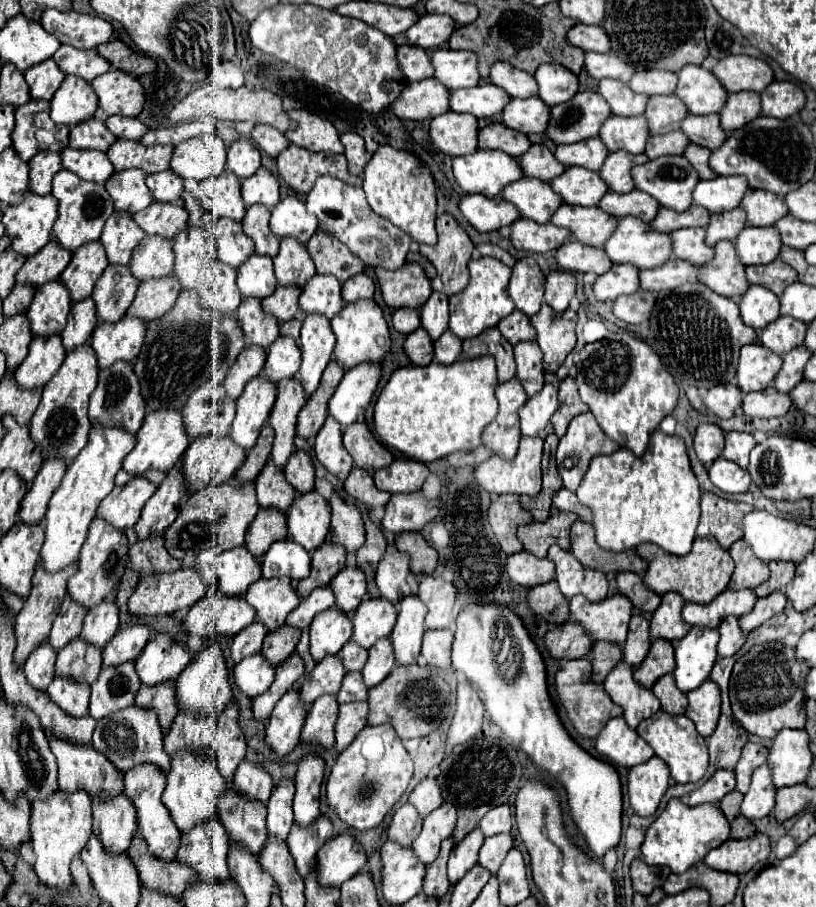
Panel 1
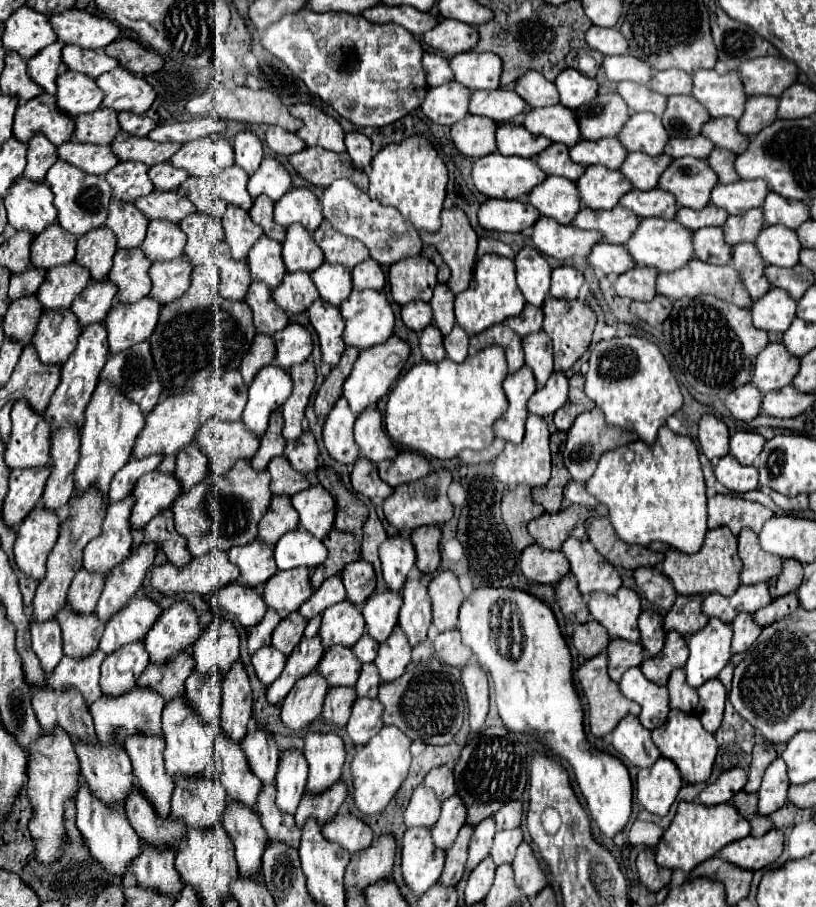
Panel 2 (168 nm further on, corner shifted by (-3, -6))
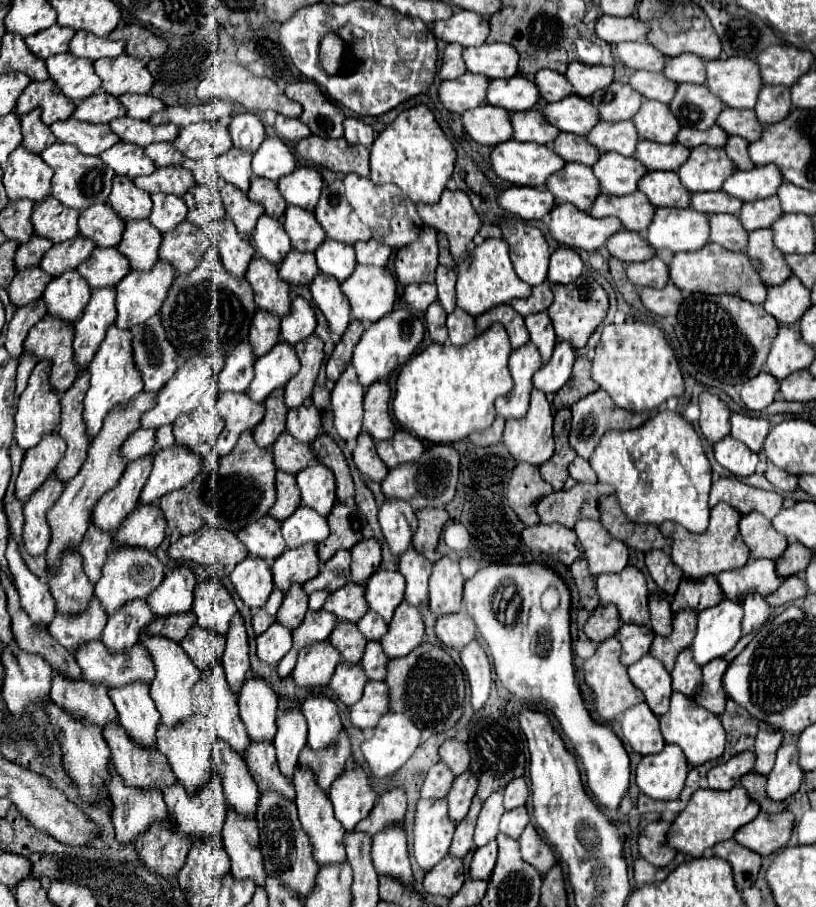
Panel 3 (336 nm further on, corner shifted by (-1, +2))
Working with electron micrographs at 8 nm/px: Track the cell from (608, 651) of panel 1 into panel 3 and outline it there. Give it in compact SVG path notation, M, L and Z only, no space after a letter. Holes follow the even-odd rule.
M622 625L616 637L622 643L620 663L628 667L648 653L650 643L654 639L654 633L646 625Z

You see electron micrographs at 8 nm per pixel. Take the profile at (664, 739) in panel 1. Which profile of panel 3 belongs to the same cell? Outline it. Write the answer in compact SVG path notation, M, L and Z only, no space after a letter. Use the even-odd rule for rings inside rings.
M672 693L670 711L664 717L660 717L660 731L662 731L662 737L666 743L678 745L684 751L690 767L698 767L724 753L726 733L724 733L720 719L716 715L712 715L710 711L706 711L704 707L696 705L694 699L686 697L682 693Z

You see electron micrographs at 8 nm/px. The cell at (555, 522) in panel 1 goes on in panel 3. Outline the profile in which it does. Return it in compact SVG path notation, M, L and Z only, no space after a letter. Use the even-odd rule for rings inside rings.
M596 483L596 485L574 485L568 491L550 493L536 505L536 513L540 523L552 525L560 523L568 529L576 525L580 519L598 519L598 499L602 495L610 495L612 487Z

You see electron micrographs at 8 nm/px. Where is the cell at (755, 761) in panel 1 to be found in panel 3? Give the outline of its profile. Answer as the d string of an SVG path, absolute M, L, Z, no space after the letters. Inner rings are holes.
M762 729L756 737L756 765L754 765L754 773L758 775L768 775L772 765L774 765L774 757L776 757L776 749L782 743L782 731L768 731Z

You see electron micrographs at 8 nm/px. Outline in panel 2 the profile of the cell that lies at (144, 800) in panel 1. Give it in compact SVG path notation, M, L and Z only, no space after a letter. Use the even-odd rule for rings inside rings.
M134 733L126 737L124 747L132 759L138 787L150 799L158 815L166 817L170 813L170 797L174 785L164 767L164 737Z

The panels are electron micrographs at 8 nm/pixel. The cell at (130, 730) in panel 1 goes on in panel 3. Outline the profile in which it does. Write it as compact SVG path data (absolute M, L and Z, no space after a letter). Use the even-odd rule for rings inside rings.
M90 641L88 645L84 645L84 647L80 647L76 651L76 661L78 661L80 669L82 669L84 681L88 681L92 685L106 685L108 689L114 689L114 687L120 687L120 685L128 685L132 681L142 681L142 683L150 685L152 677L156 677L154 663L152 663L148 653L140 645L134 645L132 649L120 653L120 655L112 655L112 653L106 651L102 641Z

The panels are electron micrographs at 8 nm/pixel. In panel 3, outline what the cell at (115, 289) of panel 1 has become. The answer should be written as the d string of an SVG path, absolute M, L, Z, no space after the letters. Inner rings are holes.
M130 221L122 233L118 251L130 261L132 271L148 271L158 261L158 247L162 235L144 221Z

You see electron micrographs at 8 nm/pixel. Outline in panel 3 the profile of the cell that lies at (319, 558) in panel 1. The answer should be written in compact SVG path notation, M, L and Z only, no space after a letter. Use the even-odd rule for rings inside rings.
M336 503L326 519L330 535L318 545L320 561L328 561L340 549L352 549L358 541L362 541L362 529L366 527L366 517L358 511L358 507L344 503Z

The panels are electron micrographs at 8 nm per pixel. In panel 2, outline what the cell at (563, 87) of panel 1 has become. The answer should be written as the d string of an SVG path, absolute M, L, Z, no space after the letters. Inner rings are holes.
M564 69L554 83L560 93L560 103L570 109L578 109L598 95L598 81L584 77L576 69Z

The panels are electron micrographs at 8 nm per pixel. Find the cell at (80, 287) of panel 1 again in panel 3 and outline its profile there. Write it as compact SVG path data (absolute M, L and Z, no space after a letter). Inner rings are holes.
M92 205L80 213L80 235L90 237L96 247L116 247L122 239L124 221L110 209L110 205Z

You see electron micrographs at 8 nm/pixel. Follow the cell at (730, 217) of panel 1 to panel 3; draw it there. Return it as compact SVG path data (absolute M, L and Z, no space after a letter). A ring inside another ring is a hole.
M768 197L768 199L744 203L740 213L738 213L738 219L746 231L754 231L754 229L770 227L780 215L782 215L782 211L780 211L778 199Z

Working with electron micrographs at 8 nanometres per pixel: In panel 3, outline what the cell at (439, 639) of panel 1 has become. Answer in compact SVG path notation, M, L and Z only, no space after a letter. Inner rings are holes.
M460 611L460 613L438 617L436 637L444 647L460 651L464 645L468 645L476 637L476 627L468 617L468 613Z

